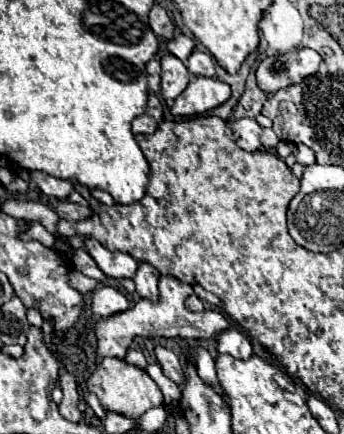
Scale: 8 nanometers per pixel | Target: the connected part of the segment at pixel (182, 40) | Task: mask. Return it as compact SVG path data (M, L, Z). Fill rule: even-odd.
M179 34L179 36L175 36L173 40L167 42L167 48L169 48L169 52L173 56L177 56L181 62L185 62L189 58L189 54L193 52L195 42L191 38L187 38L185 34Z

